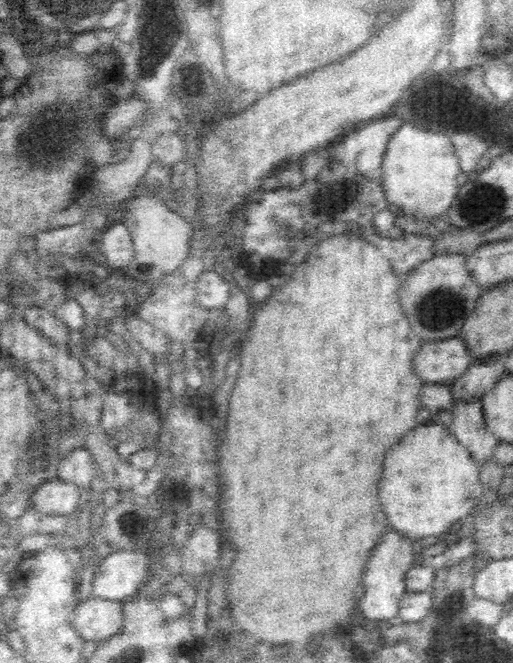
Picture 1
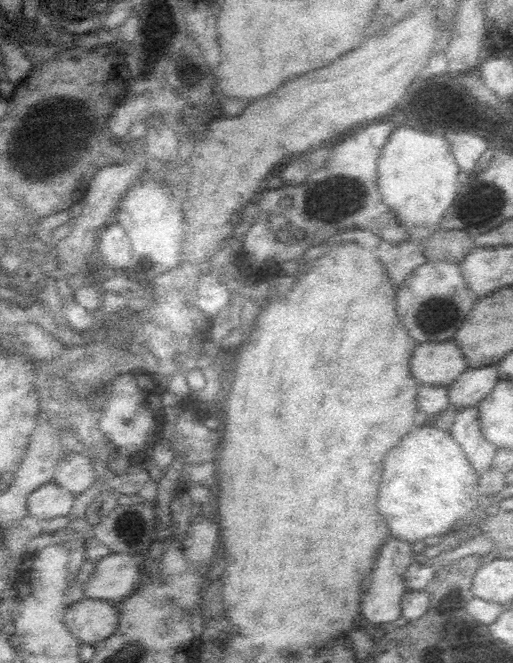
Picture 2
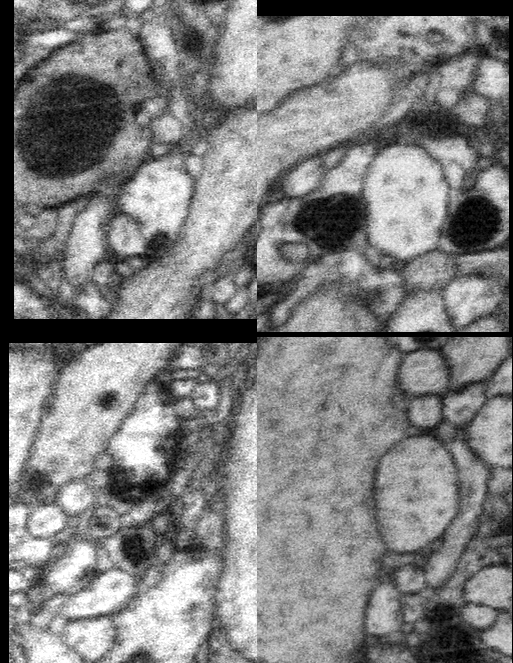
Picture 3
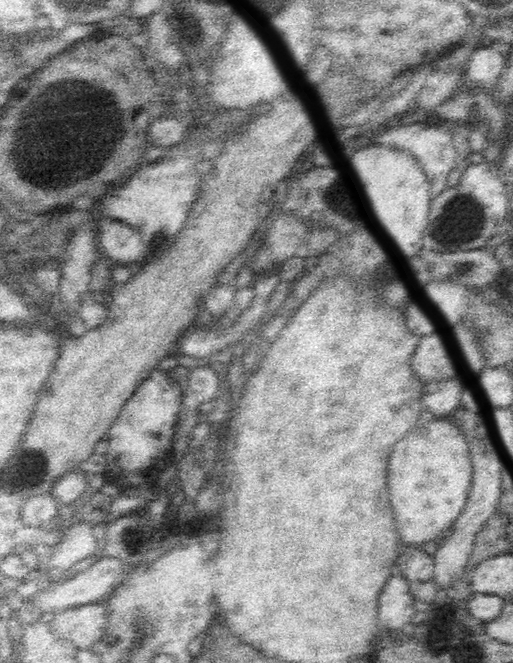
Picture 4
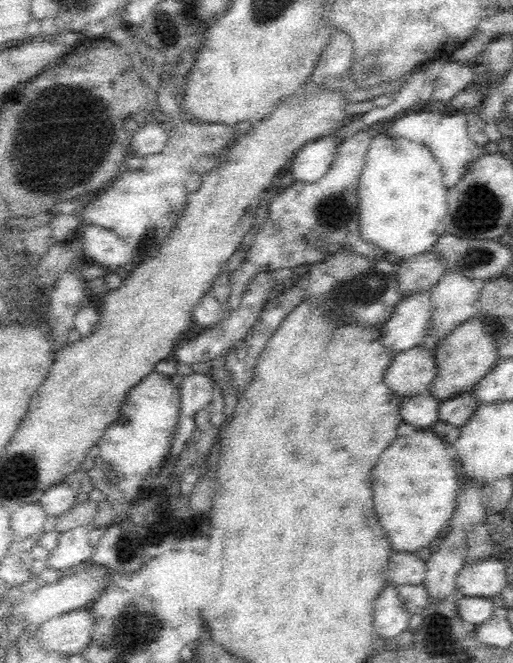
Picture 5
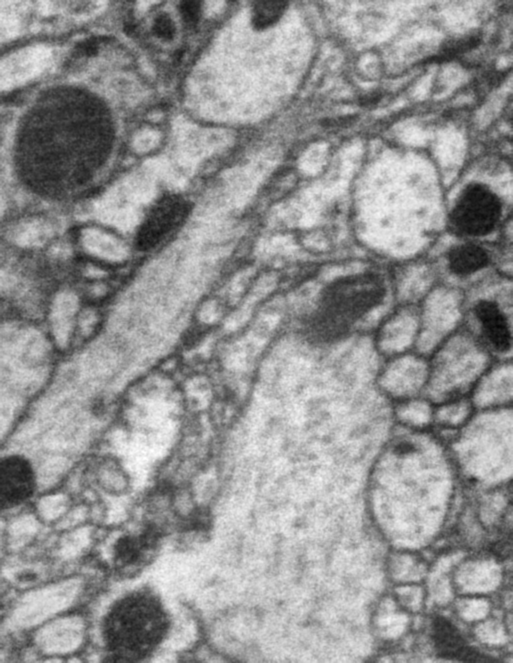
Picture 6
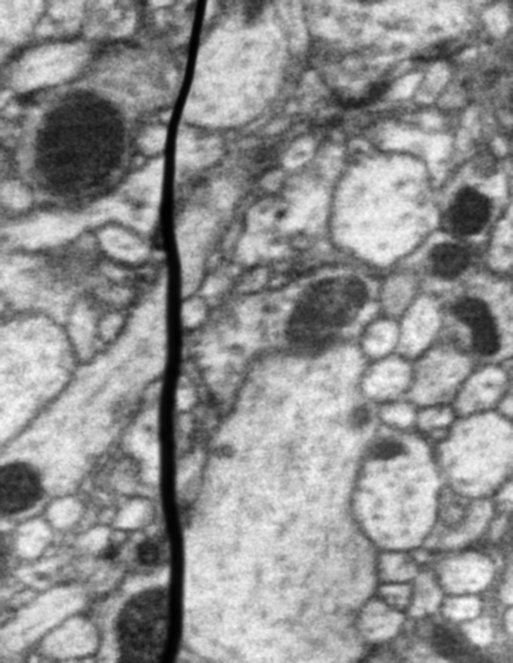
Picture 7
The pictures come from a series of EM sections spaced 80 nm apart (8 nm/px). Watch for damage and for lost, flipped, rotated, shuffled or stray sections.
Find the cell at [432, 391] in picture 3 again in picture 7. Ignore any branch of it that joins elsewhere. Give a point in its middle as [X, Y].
[387, 380]

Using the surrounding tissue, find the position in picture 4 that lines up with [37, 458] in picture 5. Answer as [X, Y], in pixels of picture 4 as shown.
[44, 454]

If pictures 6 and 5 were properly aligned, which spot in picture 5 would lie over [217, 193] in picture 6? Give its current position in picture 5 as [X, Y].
[217, 193]

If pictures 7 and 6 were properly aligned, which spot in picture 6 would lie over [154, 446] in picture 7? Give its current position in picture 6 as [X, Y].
[133, 445]

